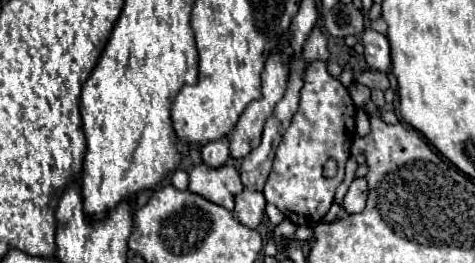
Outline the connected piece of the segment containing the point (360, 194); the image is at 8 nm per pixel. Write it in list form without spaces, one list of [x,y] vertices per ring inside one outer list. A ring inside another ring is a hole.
[[[354,179],[342,207],[346,209],[346,213],[354,215],[354,213],[362,213],[366,207],[366,197],[368,197],[368,187],[366,187],[366,179]]]

